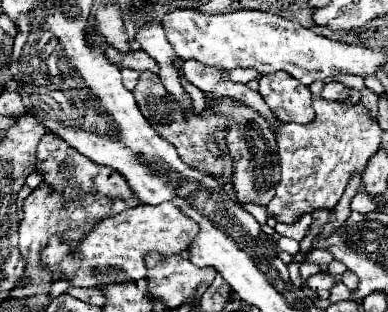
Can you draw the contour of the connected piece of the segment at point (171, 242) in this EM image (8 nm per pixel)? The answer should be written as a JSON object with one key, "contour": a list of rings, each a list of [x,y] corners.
{"contour":[[[162,202],[158,206],[140,204],[106,220],[100,220],[78,244],[74,254],[68,250],[62,236],[52,236],[48,246],[42,250],[42,264],[46,266],[46,270],[58,272],[60,278],[68,278],[72,286],[98,286],[98,280],[92,276],[96,270],[106,268],[120,268],[128,274],[130,280],[142,280],[148,272],[144,262],[148,252],[156,250],[162,254],[180,254],[196,236],[198,224],[182,210],[178,210],[178,206],[170,202]]]}

